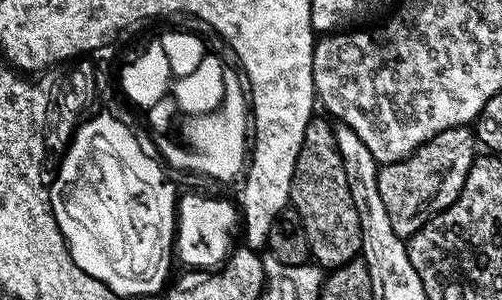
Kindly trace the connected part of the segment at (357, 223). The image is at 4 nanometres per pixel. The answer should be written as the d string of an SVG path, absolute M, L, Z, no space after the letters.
M321 114L314 115L307 122L299 158L295 162L289 199L299 218L303 218L310 257L322 269L332 270L361 256L361 215L351 198L334 125L328 122Z

